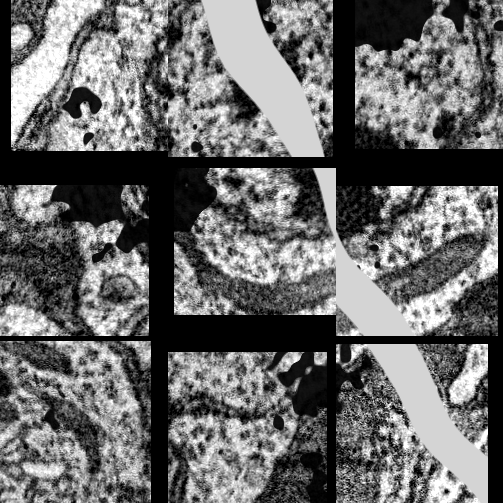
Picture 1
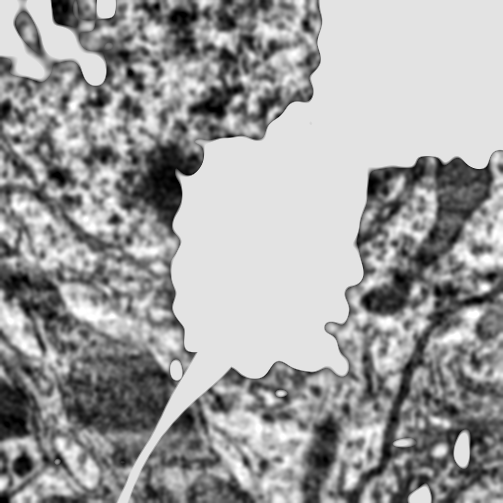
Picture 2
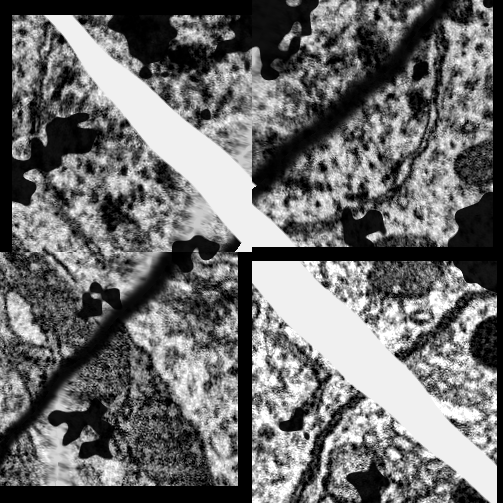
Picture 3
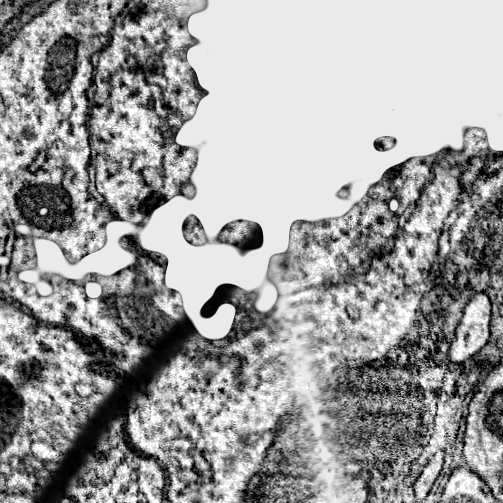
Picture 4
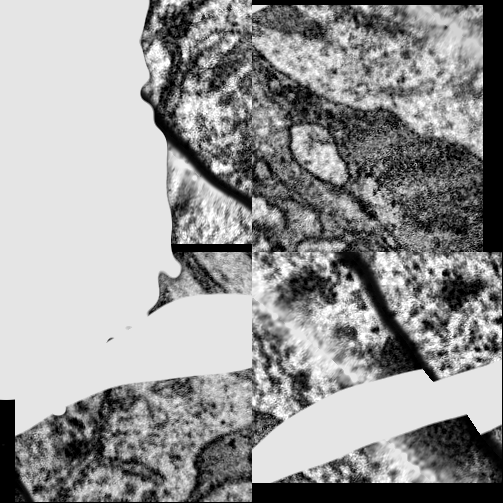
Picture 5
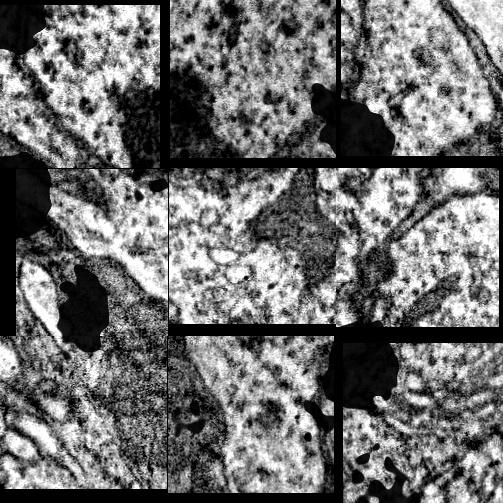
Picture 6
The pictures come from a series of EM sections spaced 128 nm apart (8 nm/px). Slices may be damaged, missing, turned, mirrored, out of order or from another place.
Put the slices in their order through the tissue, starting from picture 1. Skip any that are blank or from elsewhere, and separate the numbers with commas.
1, 6, 5, 2, 4, 3

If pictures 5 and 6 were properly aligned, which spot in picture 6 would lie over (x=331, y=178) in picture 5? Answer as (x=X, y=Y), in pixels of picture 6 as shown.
(x=51, y=327)

